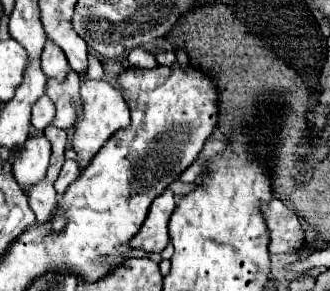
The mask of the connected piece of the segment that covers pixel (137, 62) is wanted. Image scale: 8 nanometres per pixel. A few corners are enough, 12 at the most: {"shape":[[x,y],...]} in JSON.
{"shape":[[142,48],[127,57],[130,66],[151,69],[158,65],[155,57]]}

